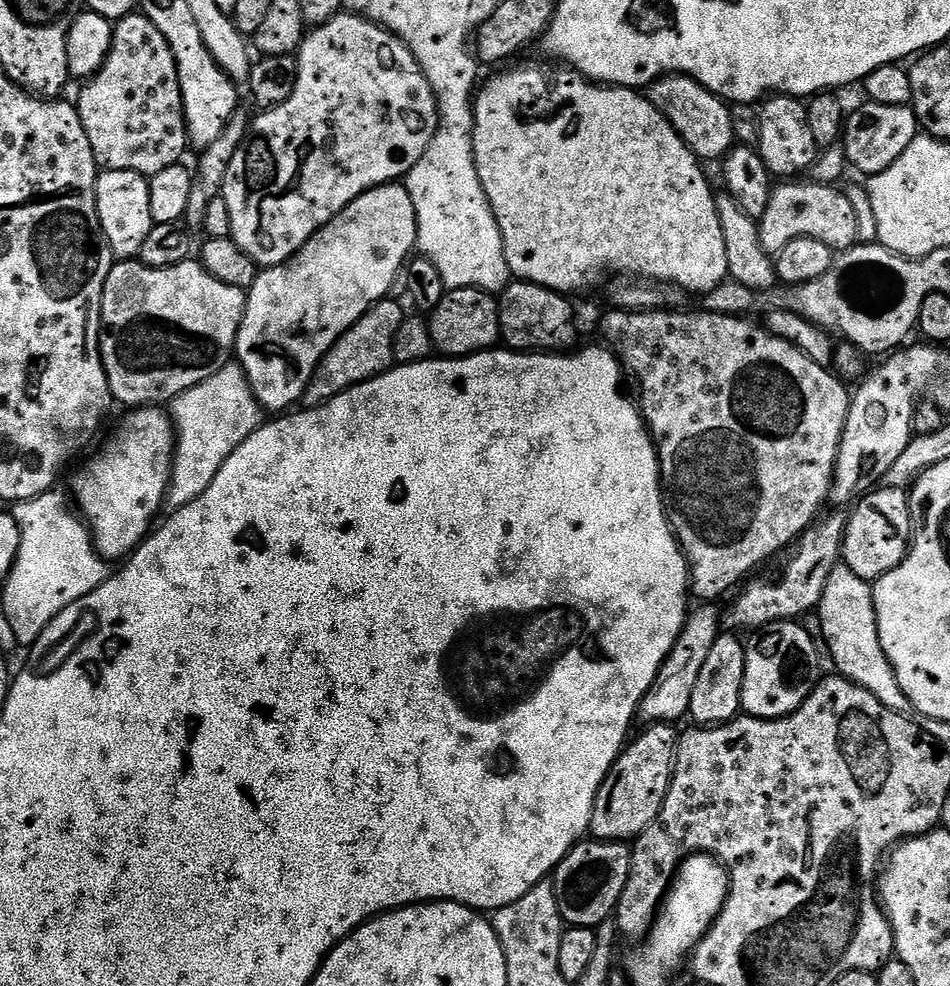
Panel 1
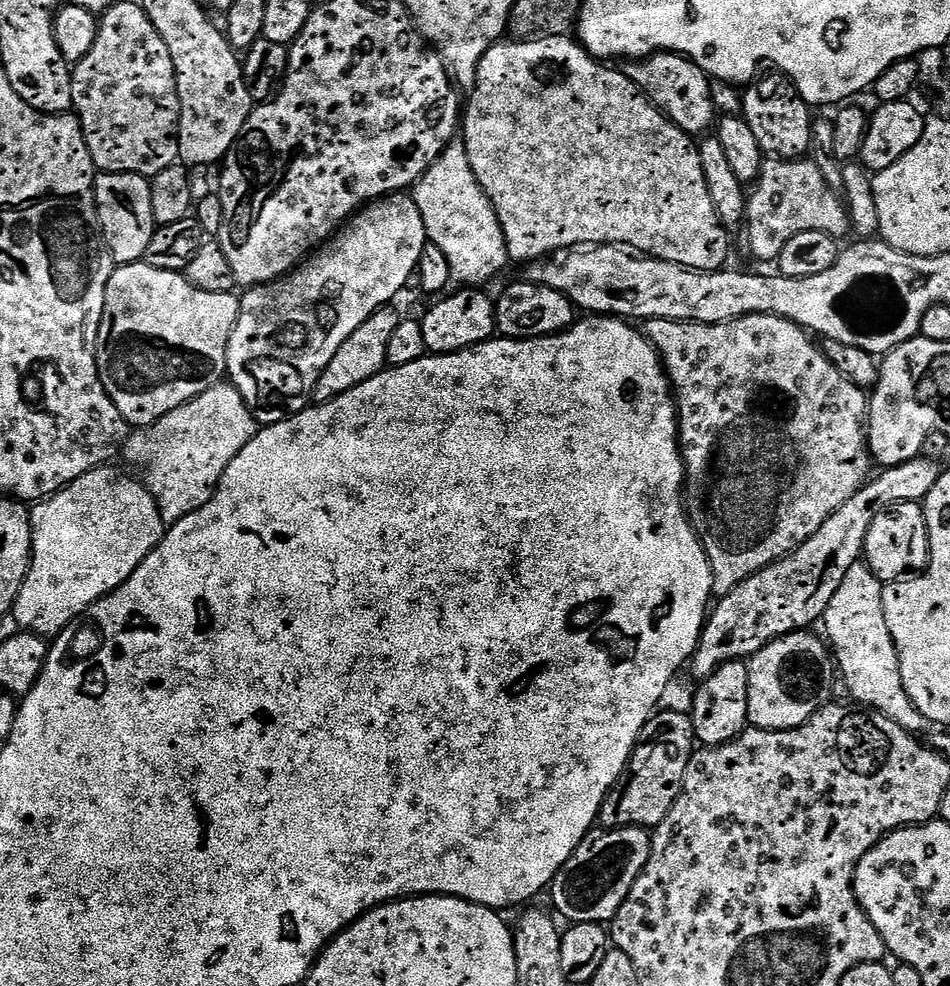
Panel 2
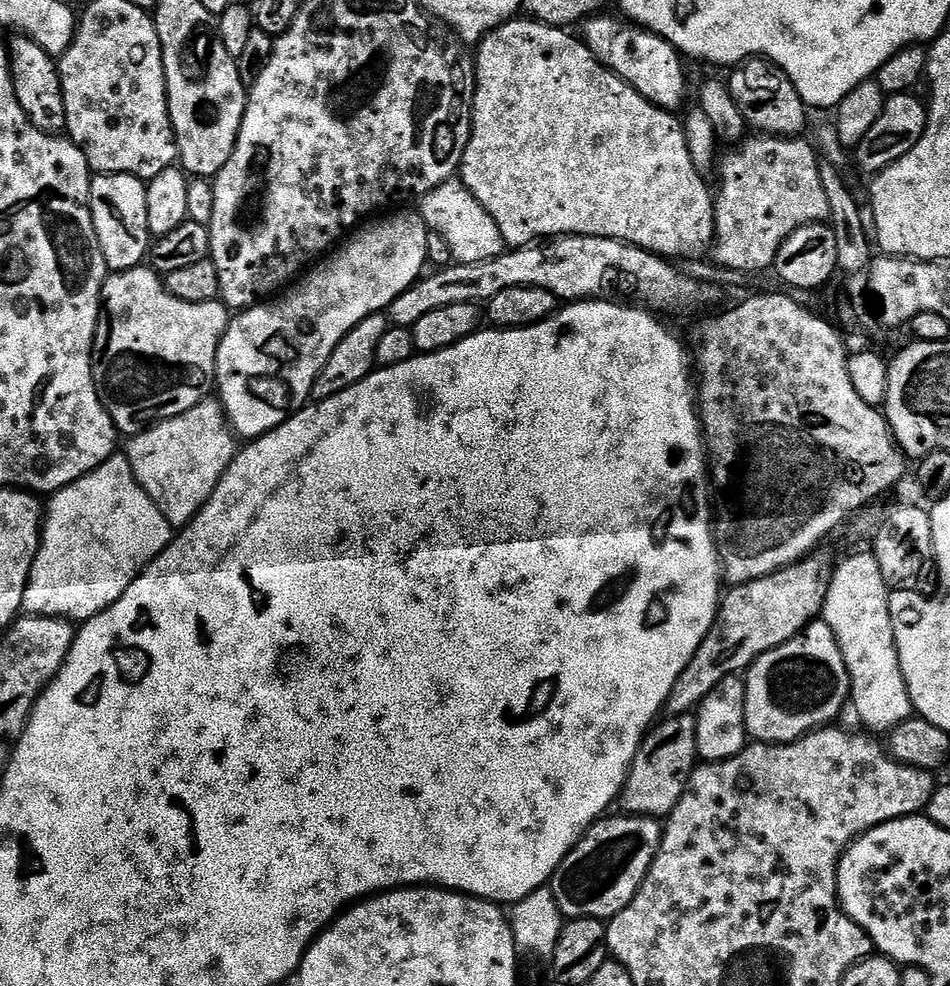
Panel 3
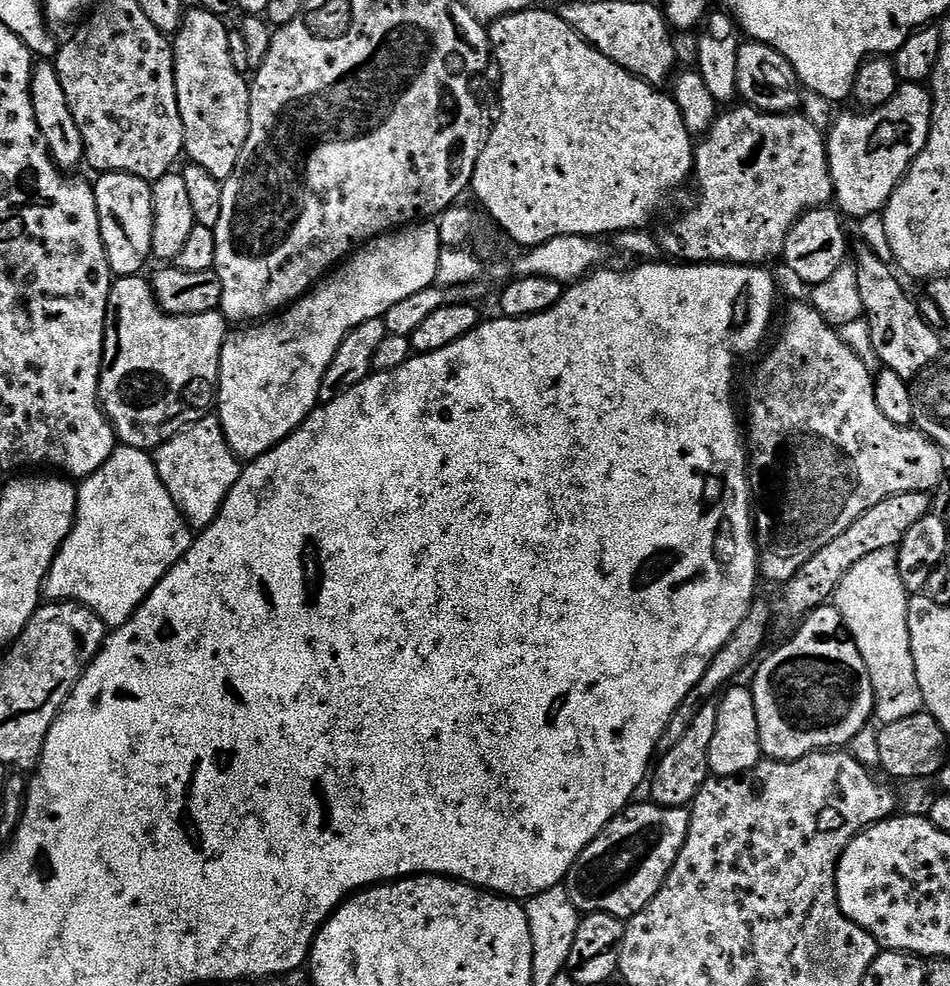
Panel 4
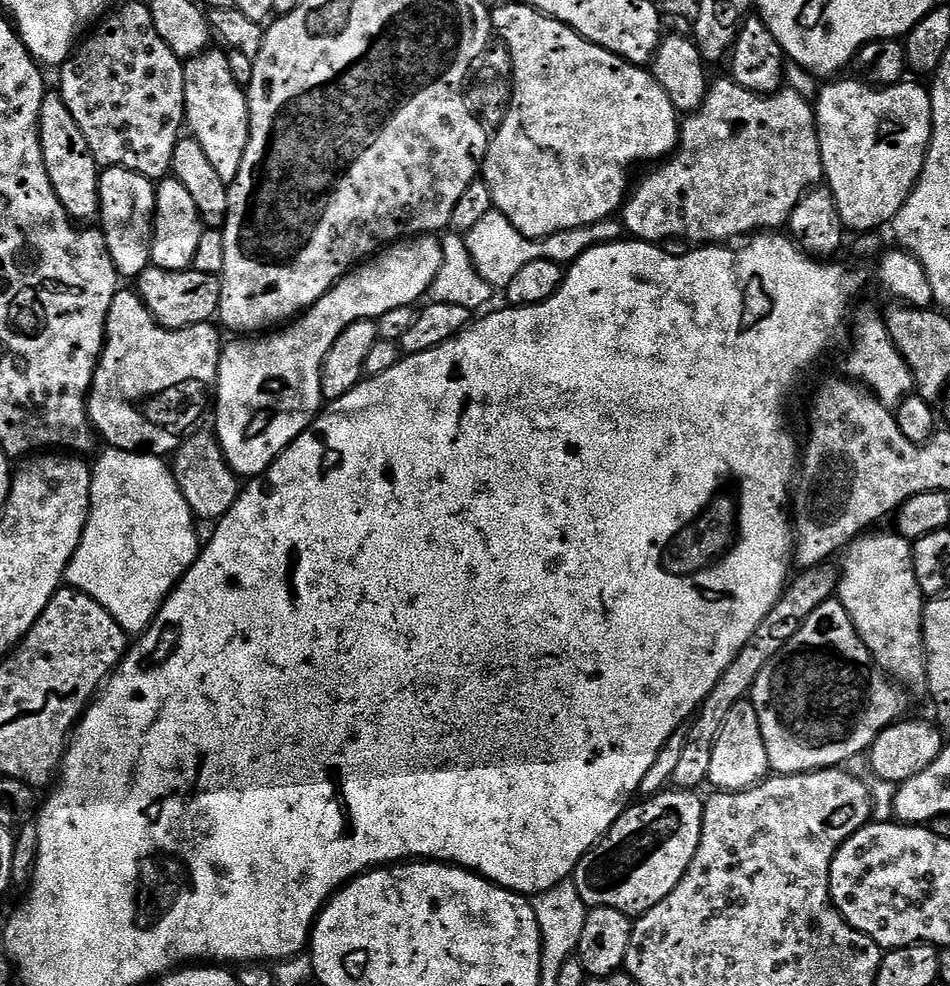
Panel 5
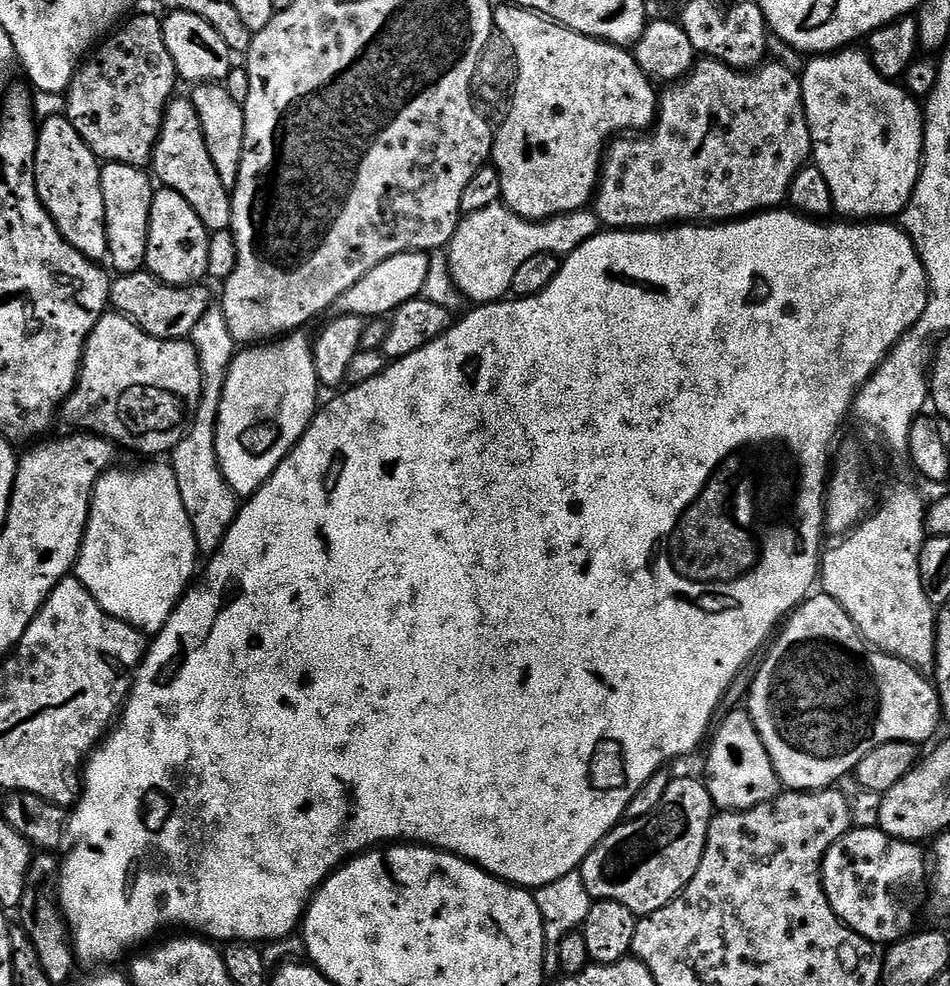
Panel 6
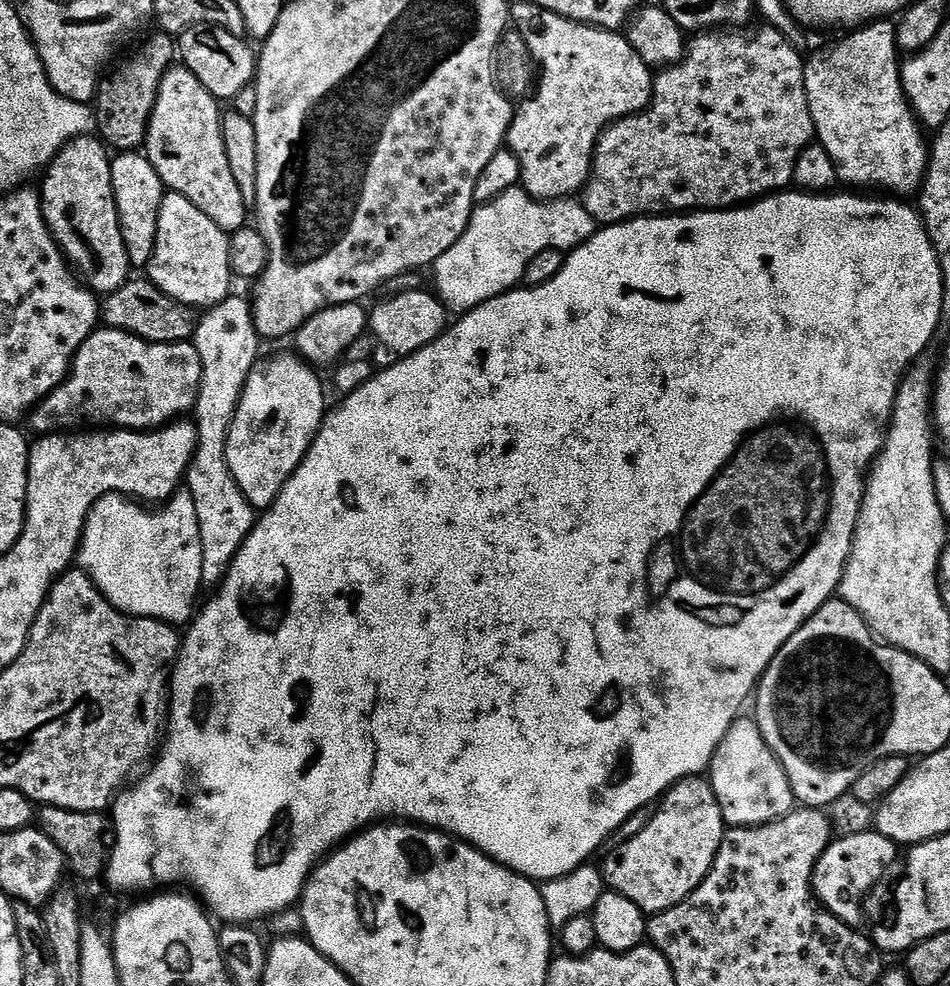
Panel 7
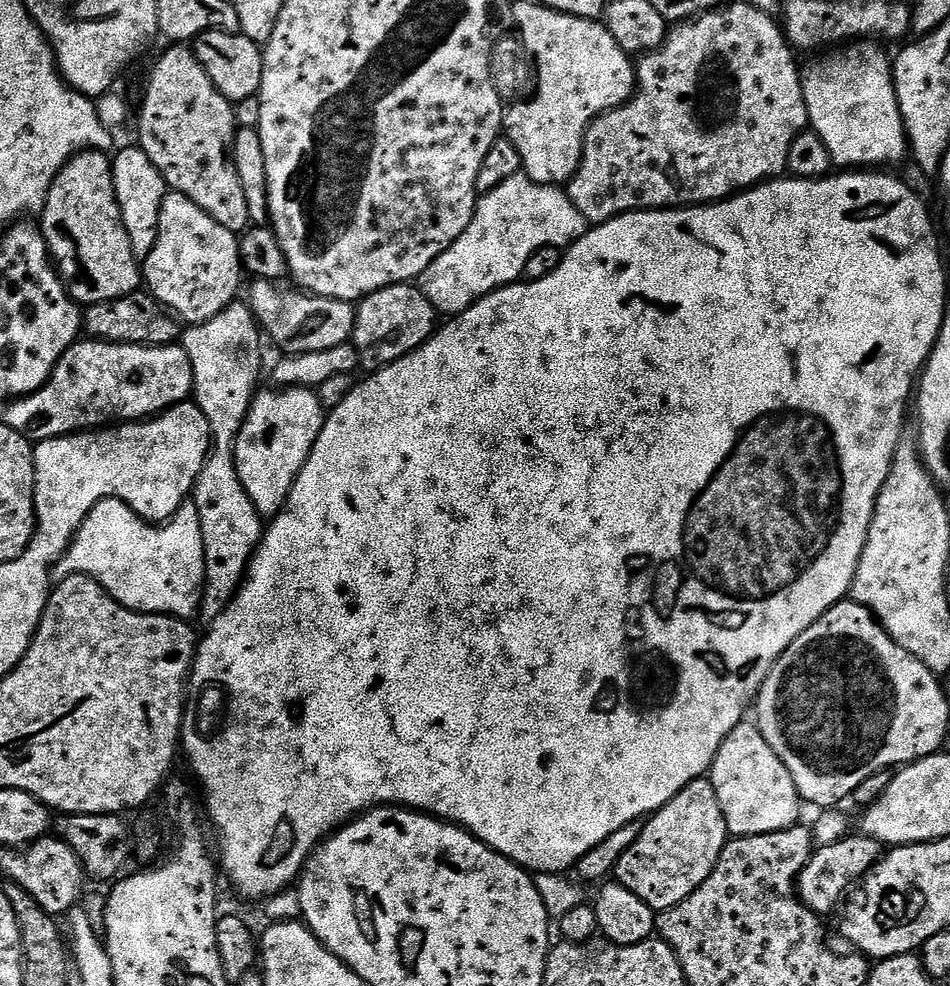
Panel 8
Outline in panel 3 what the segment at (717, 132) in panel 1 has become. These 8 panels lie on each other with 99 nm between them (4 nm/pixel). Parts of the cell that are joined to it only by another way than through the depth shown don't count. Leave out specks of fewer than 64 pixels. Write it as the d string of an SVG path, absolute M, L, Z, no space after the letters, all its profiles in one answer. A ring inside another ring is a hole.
M596 14L583 21L582 39L588 45L588 49L605 68L612 69L630 87L638 90L638 94L645 96L651 104L676 110L684 100L683 62L685 61L678 49L669 40L662 39L654 32L633 26L623 19L615 20L612 16L604 15Z

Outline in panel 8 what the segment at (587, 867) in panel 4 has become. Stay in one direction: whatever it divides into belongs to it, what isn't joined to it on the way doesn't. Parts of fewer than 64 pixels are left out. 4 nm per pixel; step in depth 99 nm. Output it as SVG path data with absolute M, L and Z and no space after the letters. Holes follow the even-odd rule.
M711 779L691 780L666 806L647 817L638 842L622 854L615 879L626 886L626 890L638 894L653 912L662 913L681 904L706 882L729 839L726 818Z

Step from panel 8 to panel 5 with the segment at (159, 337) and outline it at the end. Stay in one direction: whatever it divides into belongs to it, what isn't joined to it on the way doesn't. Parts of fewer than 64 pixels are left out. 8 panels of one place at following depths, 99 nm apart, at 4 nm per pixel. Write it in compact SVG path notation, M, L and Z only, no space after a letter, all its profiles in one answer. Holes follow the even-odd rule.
M150 266L135 277L134 288L140 300L160 325L170 330L182 330L190 326L207 324L220 311L220 277L189 270L175 272Z

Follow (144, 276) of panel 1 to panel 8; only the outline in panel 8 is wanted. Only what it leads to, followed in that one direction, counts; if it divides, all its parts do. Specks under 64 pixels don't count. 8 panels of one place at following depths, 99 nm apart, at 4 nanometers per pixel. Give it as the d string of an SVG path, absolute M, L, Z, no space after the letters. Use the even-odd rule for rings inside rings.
M81 339L66 350L52 376L36 392L16 398L7 405L2 423L21 432L29 441L53 440L56 436L71 436L117 422L143 422L159 416L175 404L183 404L193 395L192 367L183 346L145 346L143 344L107 344L105 340Z

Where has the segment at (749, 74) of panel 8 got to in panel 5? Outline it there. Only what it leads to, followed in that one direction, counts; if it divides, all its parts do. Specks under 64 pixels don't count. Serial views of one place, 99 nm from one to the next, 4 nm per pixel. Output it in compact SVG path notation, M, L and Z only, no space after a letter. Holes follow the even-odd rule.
M725 78L711 85L708 97L702 102L699 112L693 112L680 125L680 142L675 152L663 162L657 163L653 172L648 172L640 180L640 185L631 189L630 195L622 205L622 223L629 237L649 242L664 242L660 240L689 240L692 246L708 246L713 242L736 242L739 236L749 234L764 234L769 230L780 230L785 227L798 202L809 190L817 187L824 180L822 154L816 129L816 110L811 99L807 100L800 92L795 92L791 86L785 86L771 96L759 96L756 92L746 90L731 78Z

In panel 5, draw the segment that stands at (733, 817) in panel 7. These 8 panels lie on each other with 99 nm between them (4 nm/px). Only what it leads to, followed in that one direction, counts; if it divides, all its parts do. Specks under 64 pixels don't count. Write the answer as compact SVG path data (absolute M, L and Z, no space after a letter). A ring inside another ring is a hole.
M751 699L738 701L726 714L718 742L714 742L714 758L710 758L710 774L707 783L721 792L741 792L759 784L769 775L766 742L762 738L762 726L758 722L758 710Z

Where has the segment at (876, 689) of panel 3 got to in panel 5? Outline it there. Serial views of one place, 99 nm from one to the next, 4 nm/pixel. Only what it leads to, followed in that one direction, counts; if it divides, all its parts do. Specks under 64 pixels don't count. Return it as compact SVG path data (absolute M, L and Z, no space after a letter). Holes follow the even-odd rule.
M892 530L872 535L859 537L843 553L844 572L842 568L838 576L838 599L846 614L850 614L876 667L909 693L923 693L928 687L924 659L926 597L914 574L912 544Z

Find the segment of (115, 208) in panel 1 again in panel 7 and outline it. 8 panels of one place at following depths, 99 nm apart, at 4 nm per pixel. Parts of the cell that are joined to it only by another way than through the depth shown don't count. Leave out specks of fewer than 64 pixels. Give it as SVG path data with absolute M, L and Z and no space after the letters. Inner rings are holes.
M128 150L117 156L120 157L112 160L112 185L116 195L116 209L120 215L120 229L128 247L129 261L133 265L144 266L152 259L160 203L166 189L154 166L148 161L147 155L136 150Z

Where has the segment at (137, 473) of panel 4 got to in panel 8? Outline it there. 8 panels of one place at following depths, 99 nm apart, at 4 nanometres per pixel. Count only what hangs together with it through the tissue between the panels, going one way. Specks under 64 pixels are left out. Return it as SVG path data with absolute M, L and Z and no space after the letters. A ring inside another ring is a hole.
M100 500L89 510L87 518L76 532L75 540L59 564L55 565L54 572L60 578L79 574L97 580L109 596L132 612L192 618L188 616L201 611L204 591L204 539L196 505L186 502L175 512L170 522L157 526L140 517L132 509L131 503L123 500Z

